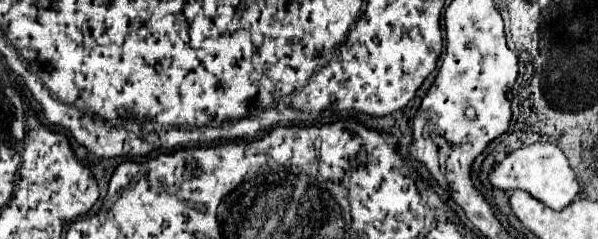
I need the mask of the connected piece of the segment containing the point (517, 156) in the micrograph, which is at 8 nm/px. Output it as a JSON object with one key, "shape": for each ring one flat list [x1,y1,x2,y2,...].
{"shape":[[539,142,539,144,531,144,511,152,503,162,495,166,489,180,495,188,501,188,501,190,515,190,515,188,525,190,553,210,561,210,569,206,575,200,575,196,581,192,579,180,571,170,567,156,553,142]]}

